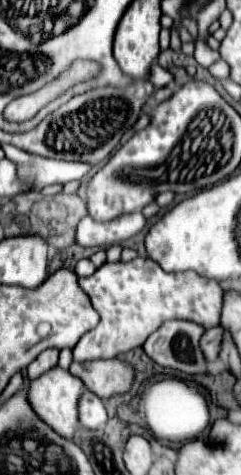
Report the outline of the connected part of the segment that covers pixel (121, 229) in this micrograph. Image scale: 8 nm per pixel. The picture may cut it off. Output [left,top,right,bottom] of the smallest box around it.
[76,213,146,247]

